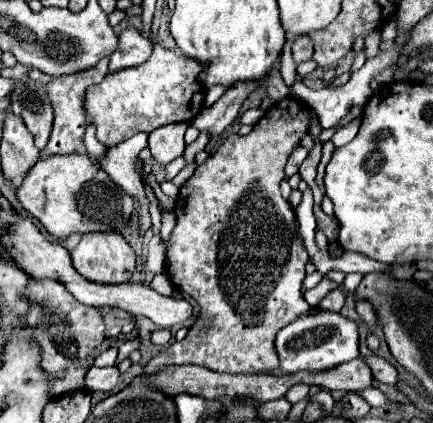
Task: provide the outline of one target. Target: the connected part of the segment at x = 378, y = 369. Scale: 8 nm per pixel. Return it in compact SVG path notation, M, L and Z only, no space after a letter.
M369 356L369 358L365 358L365 362L369 364L377 382L383 382L383 384L395 384L397 382L397 370L389 362L385 362L383 358Z

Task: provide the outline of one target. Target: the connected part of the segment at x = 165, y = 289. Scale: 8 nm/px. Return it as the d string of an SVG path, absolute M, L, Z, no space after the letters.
M165 273L156 275L150 287L159 294L169 297L172 296L175 291L173 284L171 284L169 277Z

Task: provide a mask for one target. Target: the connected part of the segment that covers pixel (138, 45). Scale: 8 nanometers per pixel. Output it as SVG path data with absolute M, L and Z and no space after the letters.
M127 28L121 32L121 48L113 52L109 60L109 72L117 72L123 68L143 64L153 52L153 44L143 38L135 28Z

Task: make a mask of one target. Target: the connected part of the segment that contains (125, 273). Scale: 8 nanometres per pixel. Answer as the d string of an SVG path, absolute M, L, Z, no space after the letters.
M119 232L83 234L77 248L71 252L71 262L73 262L73 268L83 278L97 284L123 284L123 282L129 282L131 274L135 272L135 252Z

